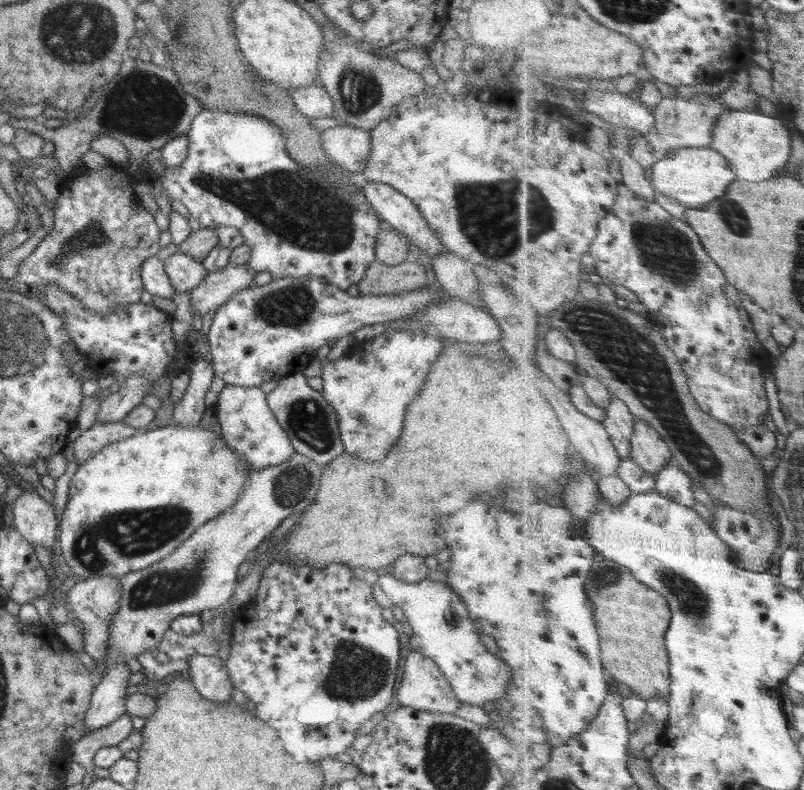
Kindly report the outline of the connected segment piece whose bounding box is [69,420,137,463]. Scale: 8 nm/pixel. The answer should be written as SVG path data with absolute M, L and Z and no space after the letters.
M96 420L90 428L76 432L69 442L74 450L74 458L78 462L90 460L94 454L102 450L112 442L130 438L137 433L137 429L123 421L118 422L100 422Z

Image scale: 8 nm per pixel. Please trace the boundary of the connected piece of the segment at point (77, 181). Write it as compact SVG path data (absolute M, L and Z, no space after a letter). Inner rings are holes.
M110 165L100 170L80 170L79 167L69 177L62 178L60 195L54 203L54 228L38 244L30 256L20 263L16 285L44 286L58 282L62 289L76 295L82 305L98 315L106 315L118 307L141 300L143 282L142 264L161 249L162 231L156 225L152 212L147 209L136 211L139 202L132 189L131 173L125 168Z

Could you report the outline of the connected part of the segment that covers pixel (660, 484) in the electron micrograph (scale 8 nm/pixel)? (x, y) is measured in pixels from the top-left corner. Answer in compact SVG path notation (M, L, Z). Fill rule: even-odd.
M671 463L658 474L656 491L686 506L696 506L694 479L677 463Z

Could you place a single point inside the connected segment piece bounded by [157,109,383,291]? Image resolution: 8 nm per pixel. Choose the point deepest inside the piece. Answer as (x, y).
(298, 223)

